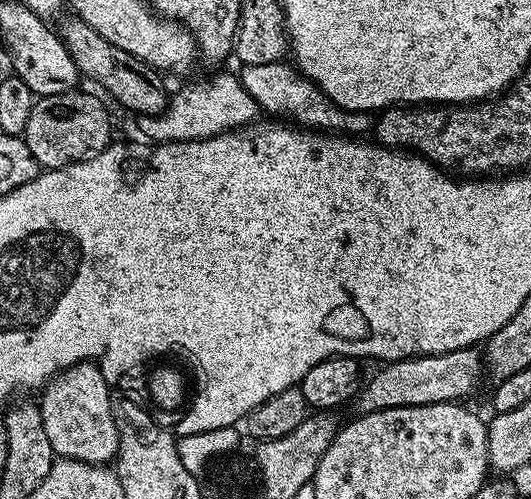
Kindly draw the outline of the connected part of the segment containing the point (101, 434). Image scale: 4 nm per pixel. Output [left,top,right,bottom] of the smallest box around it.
[39,363,119,465]

